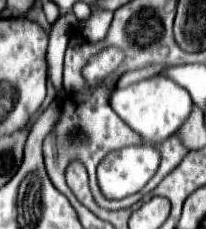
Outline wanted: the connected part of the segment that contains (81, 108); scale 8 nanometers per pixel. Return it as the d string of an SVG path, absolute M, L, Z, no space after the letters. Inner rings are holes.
M110 48L110 50L104 50L100 54L92 57L88 64L83 68L82 75L90 88L86 92L74 92L74 94L68 94L68 98L64 98L62 102L62 116L56 124L56 128L46 136L44 140L44 162L46 162L46 172L52 180L52 184L70 200L70 188L66 186L66 180L64 180L64 172L66 172L66 166L72 162L72 160L80 160L86 170L88 170L88 176L90 176L90 190L92 190L92 196L96 200L96 204L100 208L128 208L132 204L136 204L144 194L152 192L158 182L174 168L178 166L178 162L186 156L186 148L180 144L180 140L176 136L170 136L162 142L160 146L160 168L156 170L156 174L150 178L150 182L136 194L124 198L124 200L106 200L98 188L98 182L96 182L96 166L100 164L100 160L112 152L112 150L120 150L120 148L126 148L126 146L138 146L142 142L142 138L120 118L114 114L112 106L110 106L110 90L108 88L98 88L98 82L104 80L104 74L110 74L118 64L122 62L122 52L118 48Z

